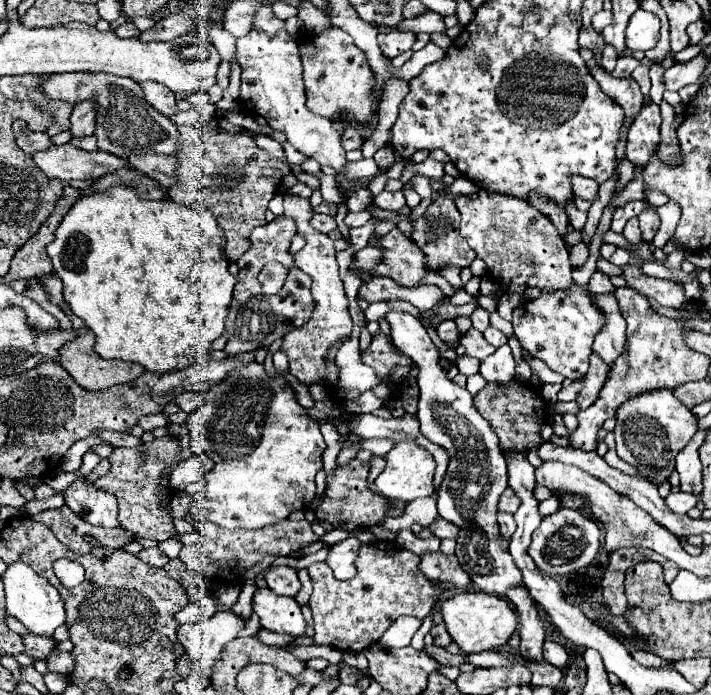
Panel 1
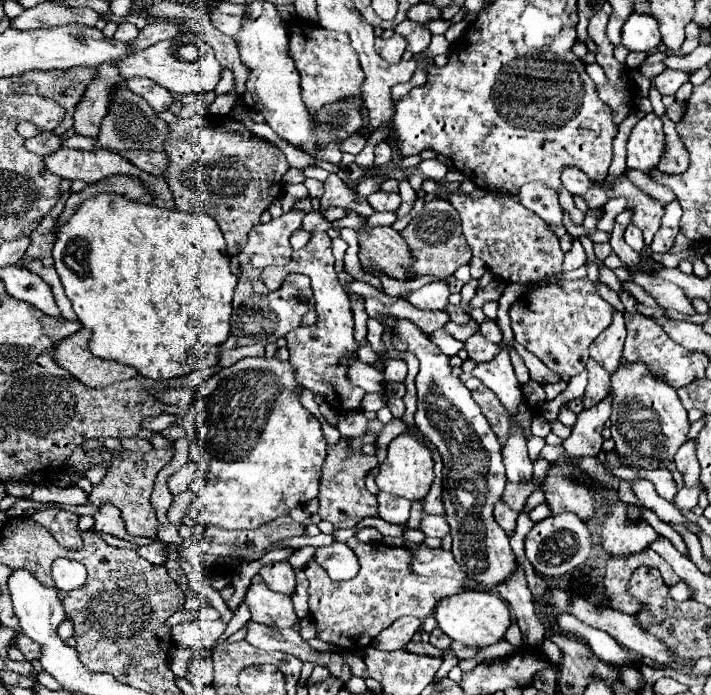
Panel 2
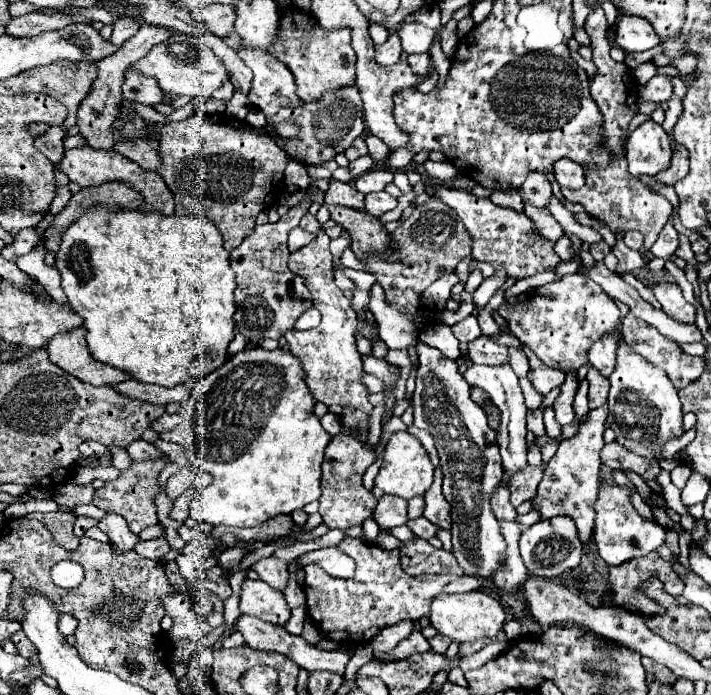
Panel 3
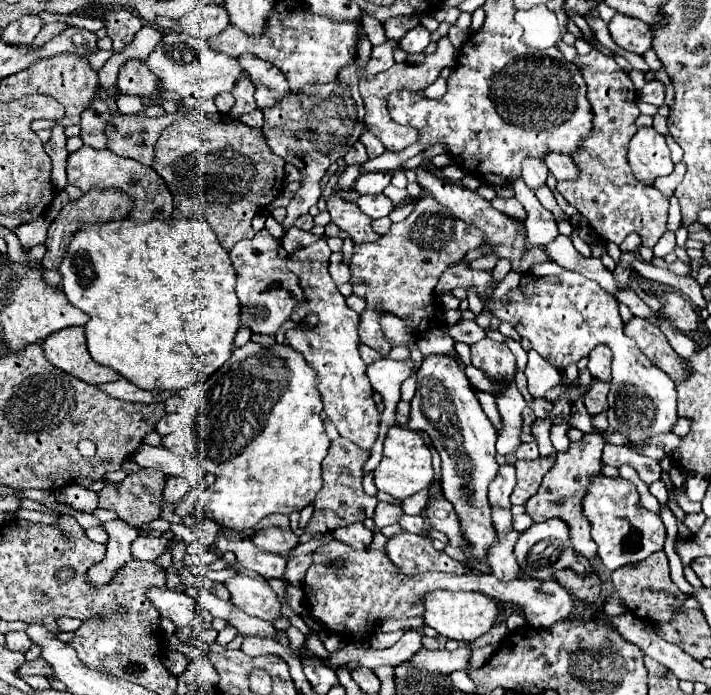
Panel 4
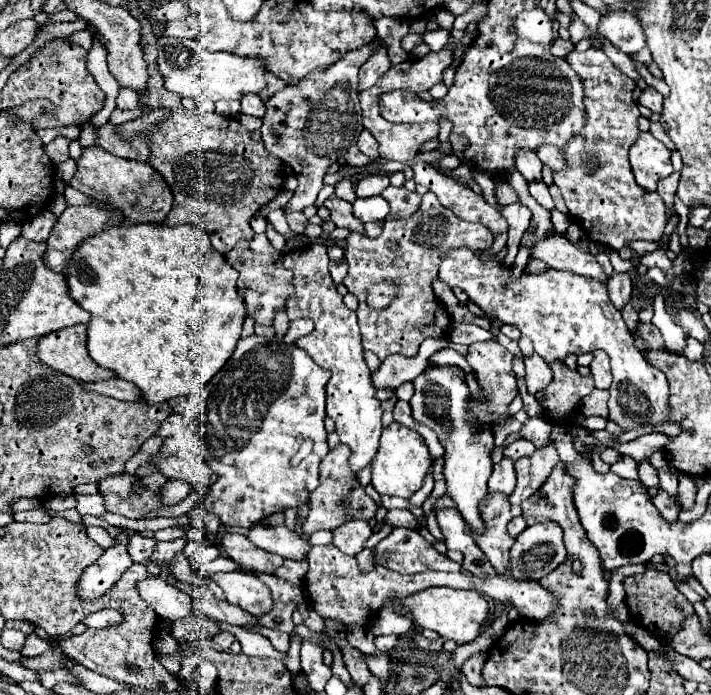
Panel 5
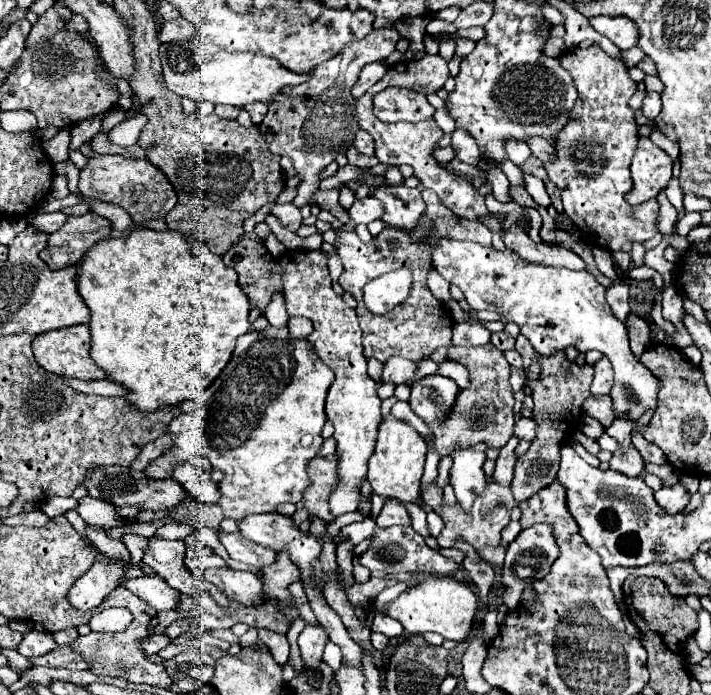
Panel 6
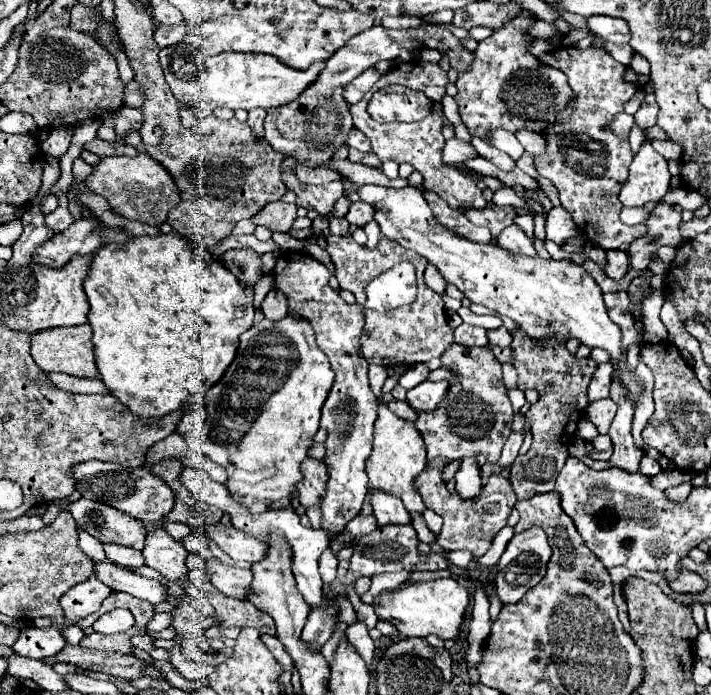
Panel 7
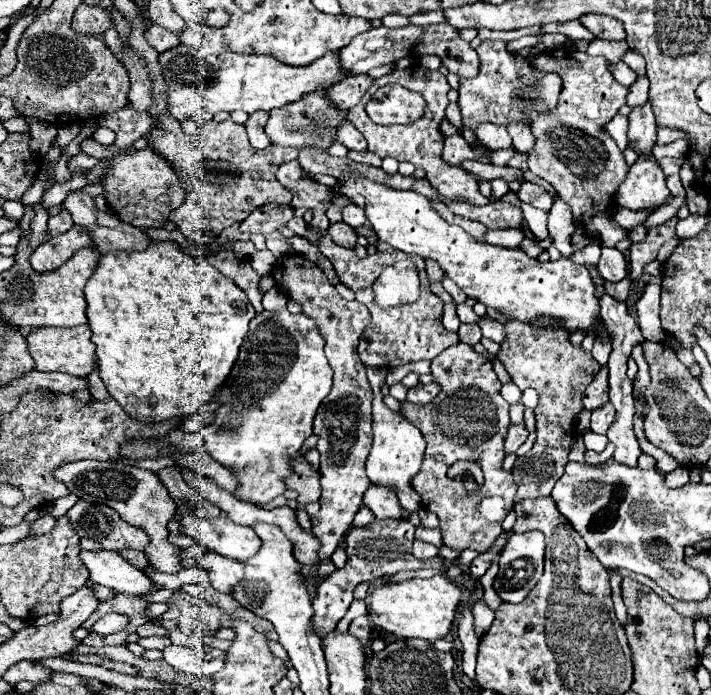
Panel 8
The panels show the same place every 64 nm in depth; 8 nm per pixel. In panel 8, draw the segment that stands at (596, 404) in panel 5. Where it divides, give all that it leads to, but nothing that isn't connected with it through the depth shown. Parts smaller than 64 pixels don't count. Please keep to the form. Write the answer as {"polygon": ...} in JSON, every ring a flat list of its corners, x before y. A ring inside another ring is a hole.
{"polygon":[[606,402,604,406,596,408,592,412,592,422,590,422,590,430,596,432,596,434,606,434,608,426,612,424,614,420,614,408,612,408,612,402]]}

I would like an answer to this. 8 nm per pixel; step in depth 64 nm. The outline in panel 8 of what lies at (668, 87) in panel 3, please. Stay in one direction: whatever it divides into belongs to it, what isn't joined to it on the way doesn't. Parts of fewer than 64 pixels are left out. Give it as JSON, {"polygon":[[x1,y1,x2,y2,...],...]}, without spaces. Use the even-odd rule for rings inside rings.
{"polygon":[[646,102,644,106,638,106,632,110,628,116,630,128,628,128,628,142,634,144,638,154,652,152,652,146,656,142,656,122,654,122,654,112,652,104]]}

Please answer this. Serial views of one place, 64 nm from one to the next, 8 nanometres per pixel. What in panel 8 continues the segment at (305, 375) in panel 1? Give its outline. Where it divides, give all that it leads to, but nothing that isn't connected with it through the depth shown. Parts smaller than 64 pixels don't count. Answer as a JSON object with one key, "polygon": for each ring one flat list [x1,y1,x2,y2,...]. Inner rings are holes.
{"polygon":[[286,254,278,258,272,268,272,278,276,280,276,286,290,300,298,302,302,312,316,322,318,332,326,342,326,358,334,370,332,390,324,398,314,420,314,434,320,436,316,448,320,450,322,498,320,512,312,518,312,532,316,532,324,544,324,548,320,548,320,558,330,558,352,526,352,520,362,506,364,492,370,486,364,464,372,446,372,390,366,378,366,366,358,356,358,340,370,322,370,312,356,300,344,300,328,282,322,268,306,260,302,254]]}

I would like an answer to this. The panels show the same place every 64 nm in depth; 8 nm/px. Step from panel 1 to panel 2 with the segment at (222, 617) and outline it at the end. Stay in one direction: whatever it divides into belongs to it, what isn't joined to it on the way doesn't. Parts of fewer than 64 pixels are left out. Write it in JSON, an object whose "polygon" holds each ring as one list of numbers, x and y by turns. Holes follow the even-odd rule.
{"polygon":[[222,618,212,622,192,620,192,622,172,626,172,638,174,642,190,648,194,656,206,658,212,654,218,640,224,636,226,628,228,628,228,622,224,622]]}

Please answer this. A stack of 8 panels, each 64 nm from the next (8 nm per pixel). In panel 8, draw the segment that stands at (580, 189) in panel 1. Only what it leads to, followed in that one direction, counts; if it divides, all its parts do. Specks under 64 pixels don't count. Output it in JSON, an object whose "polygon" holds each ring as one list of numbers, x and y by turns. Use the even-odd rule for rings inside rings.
{"polygon":[[508,124,508,132,514,140,514,148,520,152,530,152,536,146,536,138,532,136,530,126,526,124]]}

